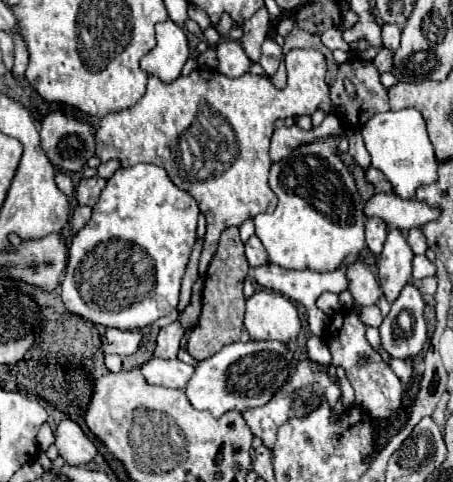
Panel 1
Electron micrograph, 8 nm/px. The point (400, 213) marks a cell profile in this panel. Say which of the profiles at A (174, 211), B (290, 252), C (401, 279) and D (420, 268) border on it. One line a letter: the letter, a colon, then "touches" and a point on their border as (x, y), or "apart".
A: apart
B: touches (363, 209)
C: touches (398, 228)
D: apart

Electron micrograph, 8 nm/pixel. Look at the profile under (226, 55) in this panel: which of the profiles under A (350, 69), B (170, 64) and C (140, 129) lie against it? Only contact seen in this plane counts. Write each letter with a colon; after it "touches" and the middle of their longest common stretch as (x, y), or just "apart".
A: apart
B: apart
C: touches (228, 76)

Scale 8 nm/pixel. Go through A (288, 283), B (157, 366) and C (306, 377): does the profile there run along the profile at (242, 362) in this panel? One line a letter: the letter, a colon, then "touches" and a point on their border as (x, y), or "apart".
A: apart
B: touches (190, 378)
C: touches (277, 391)

